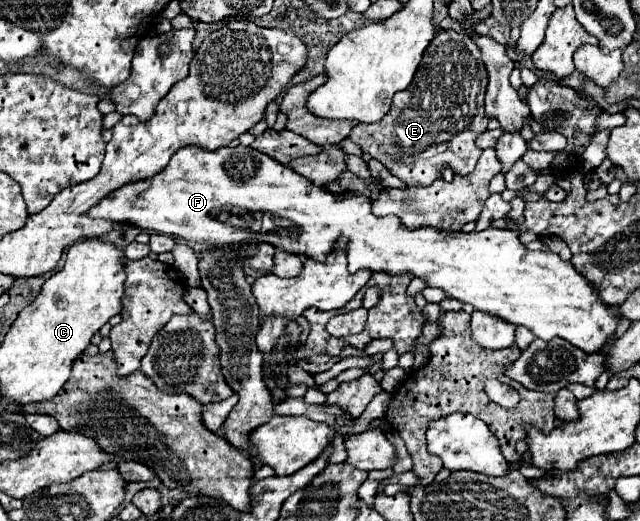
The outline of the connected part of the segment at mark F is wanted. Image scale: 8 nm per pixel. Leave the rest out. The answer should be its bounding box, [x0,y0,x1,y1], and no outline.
[89,146,619,352]

